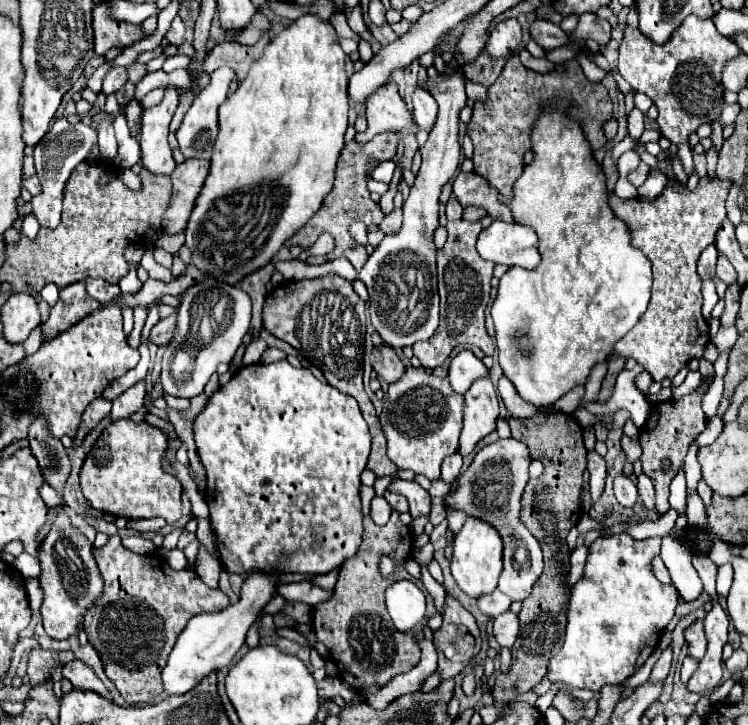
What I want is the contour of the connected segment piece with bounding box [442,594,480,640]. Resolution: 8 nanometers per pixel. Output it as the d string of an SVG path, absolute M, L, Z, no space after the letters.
M446 594L446 604L444 604L444 614L442 614L444 622L452 622L452 624L464 624L475 640L480 638L480 630L474 616L450 594Z

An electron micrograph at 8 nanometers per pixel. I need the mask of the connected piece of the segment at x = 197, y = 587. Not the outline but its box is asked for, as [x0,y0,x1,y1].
[84,536,230,702]

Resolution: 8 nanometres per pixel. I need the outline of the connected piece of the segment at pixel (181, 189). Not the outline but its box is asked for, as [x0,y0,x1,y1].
[162,160,208,234]

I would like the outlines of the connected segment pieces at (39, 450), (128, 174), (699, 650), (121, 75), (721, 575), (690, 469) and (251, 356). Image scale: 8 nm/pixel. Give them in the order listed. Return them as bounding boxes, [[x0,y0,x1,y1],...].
[[28,420,72,496],[118,168,142,190],[686,620,706,660],[102,66,127,95],[716,564,732,598],[684,444,702,492],[242,338,268,366]]

